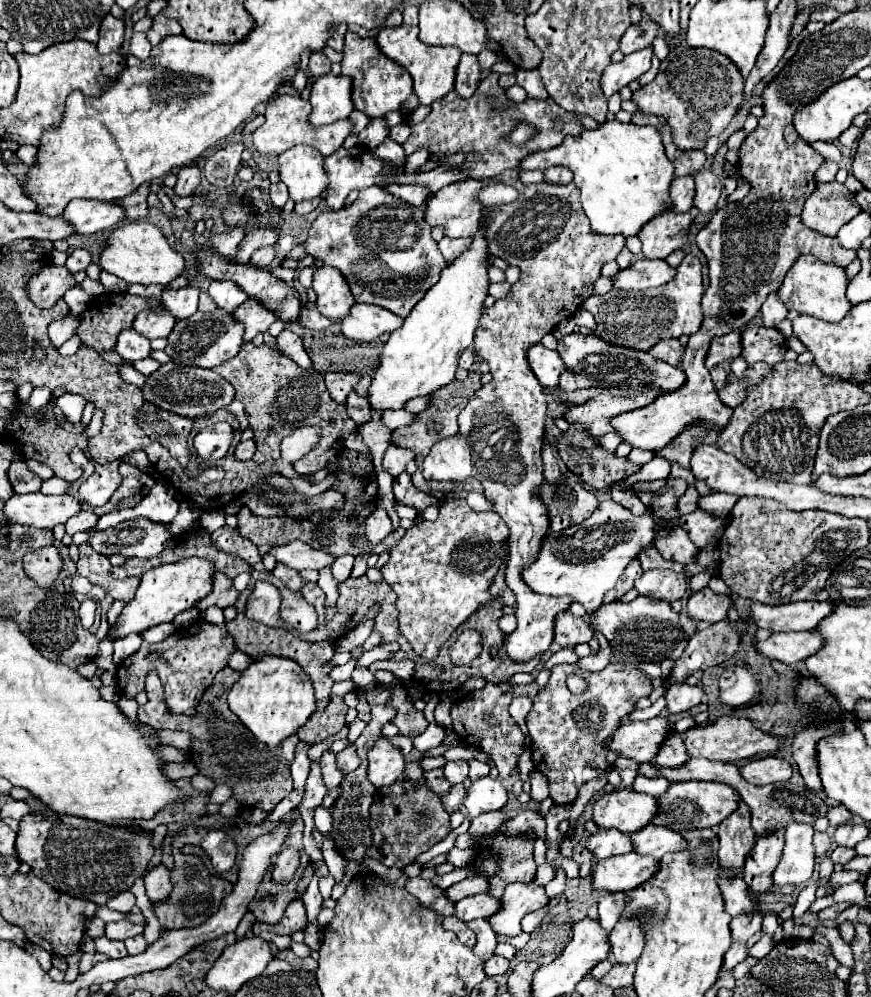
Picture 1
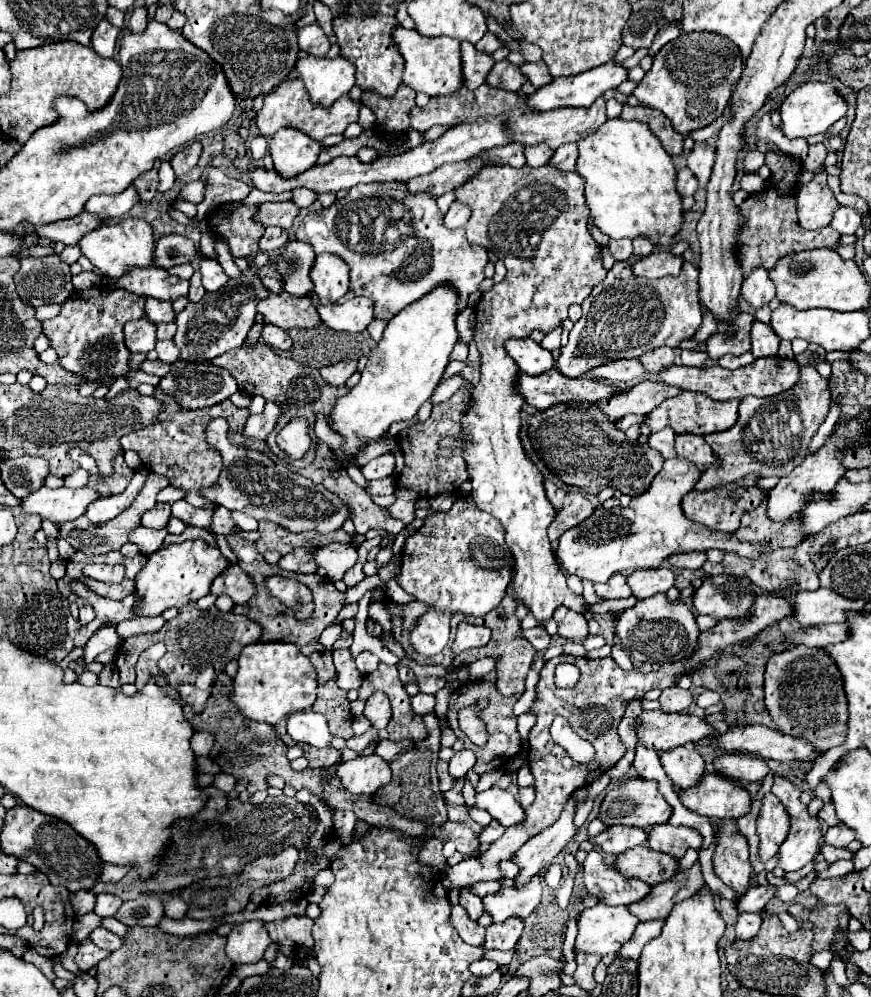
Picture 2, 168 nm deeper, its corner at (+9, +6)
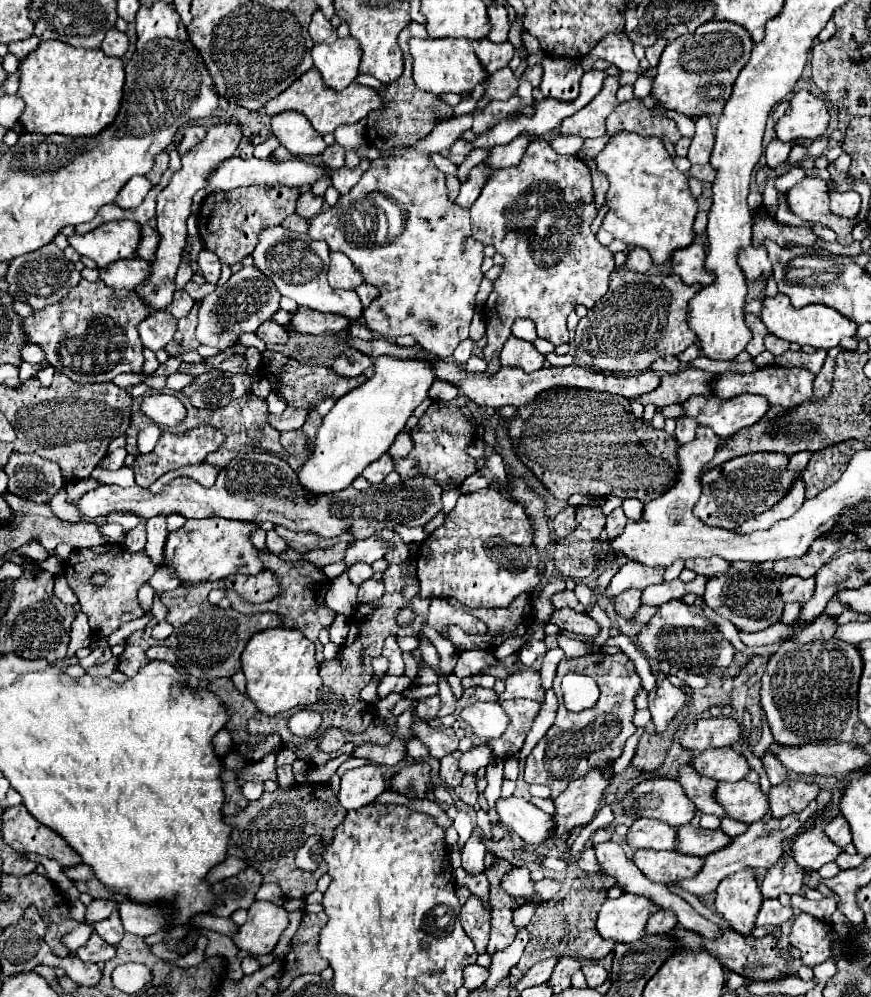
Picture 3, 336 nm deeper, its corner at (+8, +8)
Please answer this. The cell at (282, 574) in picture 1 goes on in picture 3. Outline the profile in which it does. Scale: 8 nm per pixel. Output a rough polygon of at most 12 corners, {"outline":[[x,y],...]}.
{"outline":[[347,542],[327,550],[303,554],[311,564],[323,568],[345,558]]}

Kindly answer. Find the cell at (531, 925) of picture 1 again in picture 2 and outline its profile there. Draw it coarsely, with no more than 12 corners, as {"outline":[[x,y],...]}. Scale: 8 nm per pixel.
{"outline":[[512,916],[486,930],[484,948],[512,950],[524,920]]}

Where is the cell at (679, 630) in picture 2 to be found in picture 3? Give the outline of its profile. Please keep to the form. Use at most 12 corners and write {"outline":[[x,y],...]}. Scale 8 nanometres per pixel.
{"outline":[[659,606],[639,634],[673,670],[727,668],[731,642],[699,606]]}

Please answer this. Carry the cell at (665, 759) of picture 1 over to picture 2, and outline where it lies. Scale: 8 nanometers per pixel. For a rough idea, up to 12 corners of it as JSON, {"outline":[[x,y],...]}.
{"outline":[[692,746],[660,754],[666,774],[680,788],[694,786],[706,772]]}

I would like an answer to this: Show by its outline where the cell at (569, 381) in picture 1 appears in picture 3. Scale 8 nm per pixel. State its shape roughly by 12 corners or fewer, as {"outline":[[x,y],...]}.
{"outline":[[615,270],[575,364],[645,372],[695,342],[679,276]]}

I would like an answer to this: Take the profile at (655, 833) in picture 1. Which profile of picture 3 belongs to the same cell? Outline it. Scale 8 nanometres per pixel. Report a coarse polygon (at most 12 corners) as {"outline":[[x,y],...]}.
{"outline":[[685,824],[677,834],[677,852],[707,856],[733,838],[721,828]]}

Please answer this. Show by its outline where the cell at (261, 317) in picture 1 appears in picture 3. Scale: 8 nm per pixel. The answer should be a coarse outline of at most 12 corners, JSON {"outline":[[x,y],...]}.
{"outline":[[299,308],[291,326],[303,334],[347,330],[349,318]]}

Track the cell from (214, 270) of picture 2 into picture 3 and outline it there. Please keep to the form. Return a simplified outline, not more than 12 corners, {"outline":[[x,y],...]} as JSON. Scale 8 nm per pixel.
{"outline":[[209,250],[197,254],[199,272],[217,284],[221,262]]}

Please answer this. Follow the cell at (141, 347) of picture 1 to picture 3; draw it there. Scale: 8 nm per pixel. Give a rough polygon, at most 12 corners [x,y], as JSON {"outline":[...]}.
{"outline":[[167,310],[139,324],[143,346],[153,352],[173,340],[177,320]]}

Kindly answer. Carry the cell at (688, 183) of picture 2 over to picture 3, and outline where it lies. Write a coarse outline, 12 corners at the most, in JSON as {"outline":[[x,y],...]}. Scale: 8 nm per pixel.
{"outline":[[691,166],[689,174],[713,182],[717,170],[713,166]]}

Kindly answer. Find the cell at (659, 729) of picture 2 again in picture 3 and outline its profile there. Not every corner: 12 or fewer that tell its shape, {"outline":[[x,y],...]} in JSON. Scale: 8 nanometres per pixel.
{"outline":[[699,718],[681,736],[695,754],[733,746],[743,730],[733,718]]}

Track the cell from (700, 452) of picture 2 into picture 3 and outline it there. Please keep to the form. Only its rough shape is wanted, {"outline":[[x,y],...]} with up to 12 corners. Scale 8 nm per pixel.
{"outline":[[677,418],[675,436],[679,444],[695,438],[697,422],[691,418]]}

